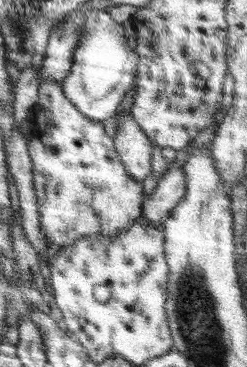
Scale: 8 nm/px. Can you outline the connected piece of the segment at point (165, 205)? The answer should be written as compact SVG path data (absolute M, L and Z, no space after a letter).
M183 167L169 168L159 178L155 189L142 201L142 215L155 227L164 222L171 210L183 199L186 175Z

